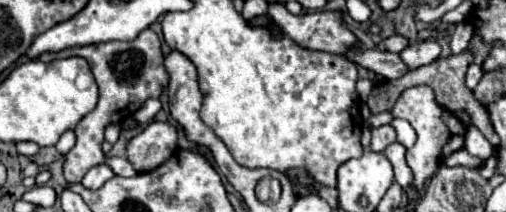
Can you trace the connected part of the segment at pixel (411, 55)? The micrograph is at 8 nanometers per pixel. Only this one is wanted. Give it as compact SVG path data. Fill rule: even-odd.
M426 39L422 43L414 43L414 45L406 47L400 53L400 57L402 57L402 61L408 69L416 69L416 67L422 67L422 65L428 65L428 63L436 61L440 51L442 51L442 47L440 47L438 41Z

